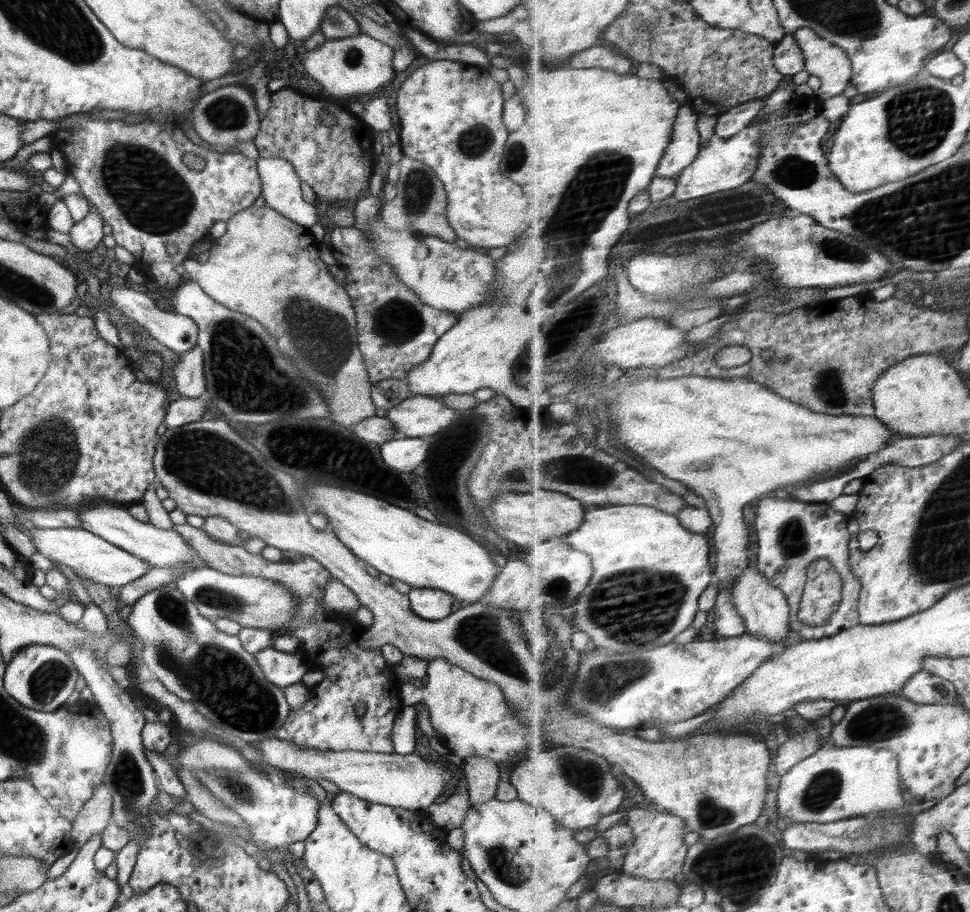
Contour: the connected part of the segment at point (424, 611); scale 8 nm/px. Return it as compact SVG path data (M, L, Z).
M412 588L408 596L410 608L426 620L446 618L452 612L455 599L447 592L431 588Z

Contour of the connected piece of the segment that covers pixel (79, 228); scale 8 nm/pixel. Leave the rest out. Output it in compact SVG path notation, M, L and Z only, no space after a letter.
M89 212L80 222L75 222L70 229L70 238L76 248L84 252L91 252L104 238L104 222L98 212Z

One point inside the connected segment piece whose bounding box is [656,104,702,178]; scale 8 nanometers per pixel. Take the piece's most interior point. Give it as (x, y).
(685, 148)

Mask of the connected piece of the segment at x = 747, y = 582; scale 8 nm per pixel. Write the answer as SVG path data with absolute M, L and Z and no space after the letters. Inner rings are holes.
M758 566L746 569L733 584L731 590L733 601L740 614L746 618L748 632L753 635L760 635L778 644L784 643L784 646L790 647L786 640L790 640L790 632L792 632L791 622L791 603L788 595L780 587L775 586Z

